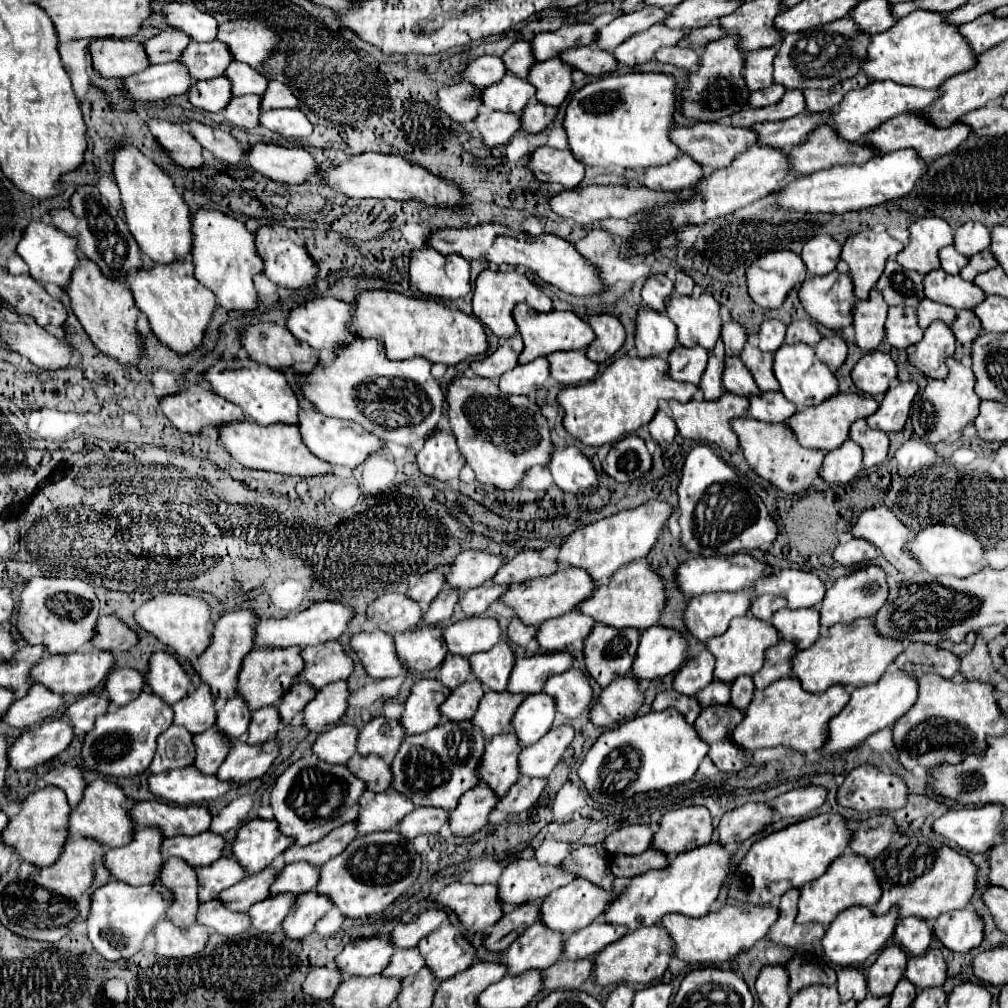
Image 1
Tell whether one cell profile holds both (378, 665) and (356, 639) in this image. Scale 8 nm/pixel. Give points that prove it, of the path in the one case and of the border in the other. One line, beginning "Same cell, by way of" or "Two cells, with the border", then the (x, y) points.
Same cell, by way of (370, 650)

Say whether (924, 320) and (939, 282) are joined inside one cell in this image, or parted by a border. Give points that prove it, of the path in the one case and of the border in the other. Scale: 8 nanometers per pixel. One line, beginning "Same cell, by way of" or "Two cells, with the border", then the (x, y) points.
Two cells, with the border (926, 298), (932, 299), (937, 303), (942, 303), (943, 305), (953, 307), (953, 309), (957, 310), (958, 312)

